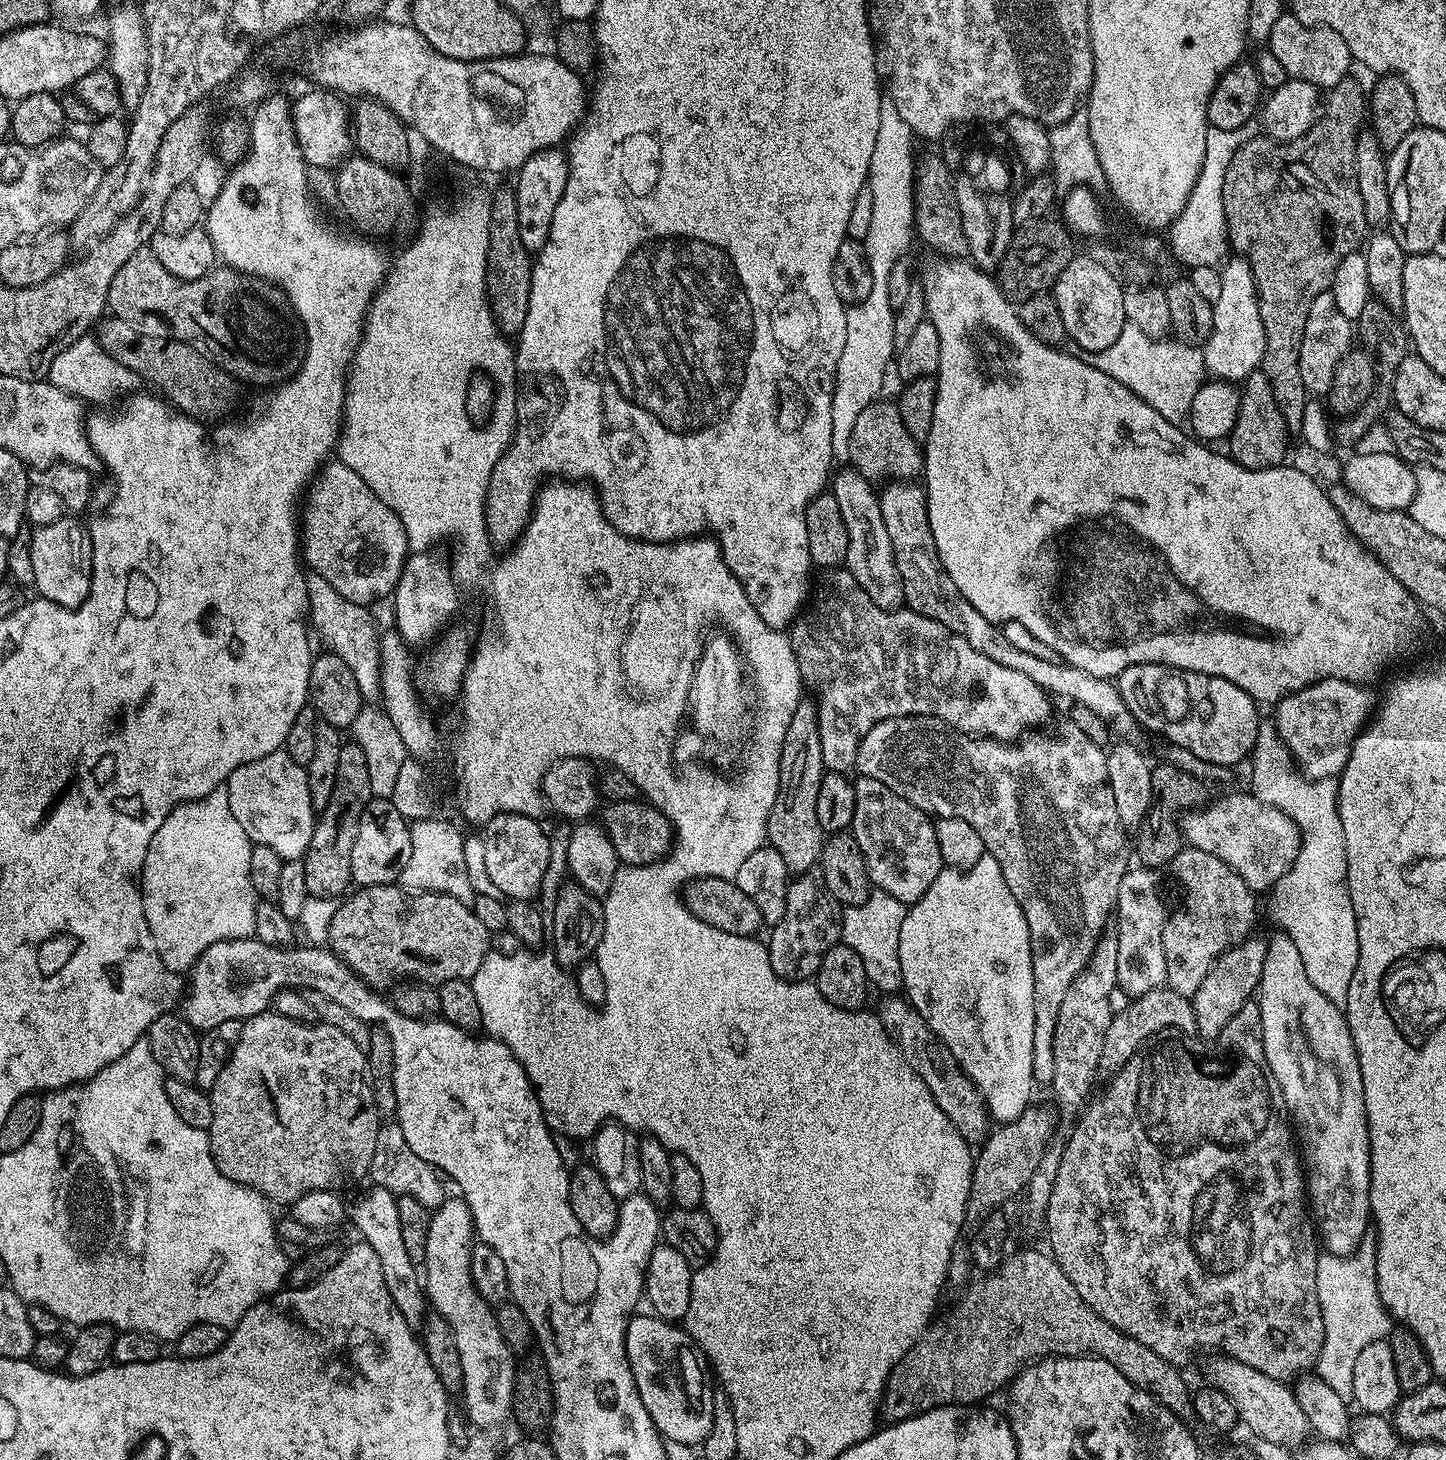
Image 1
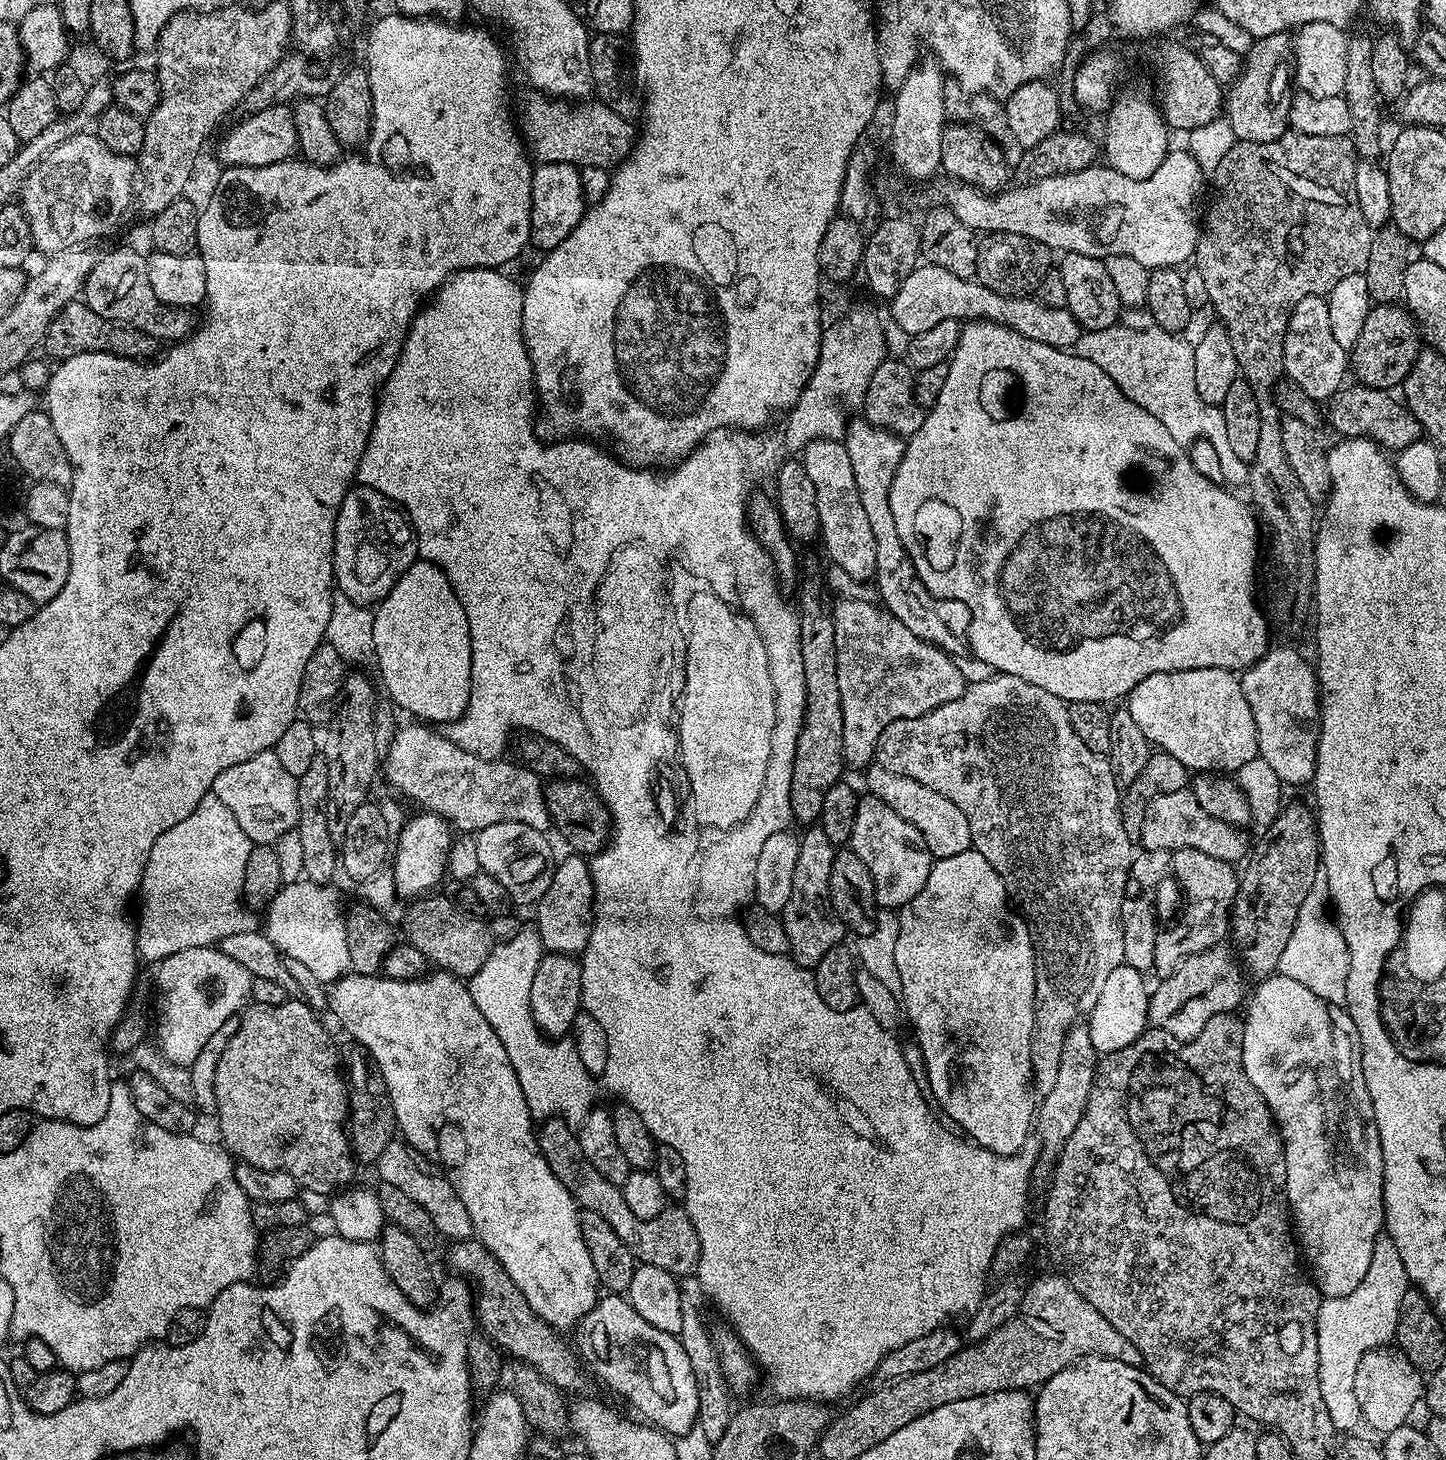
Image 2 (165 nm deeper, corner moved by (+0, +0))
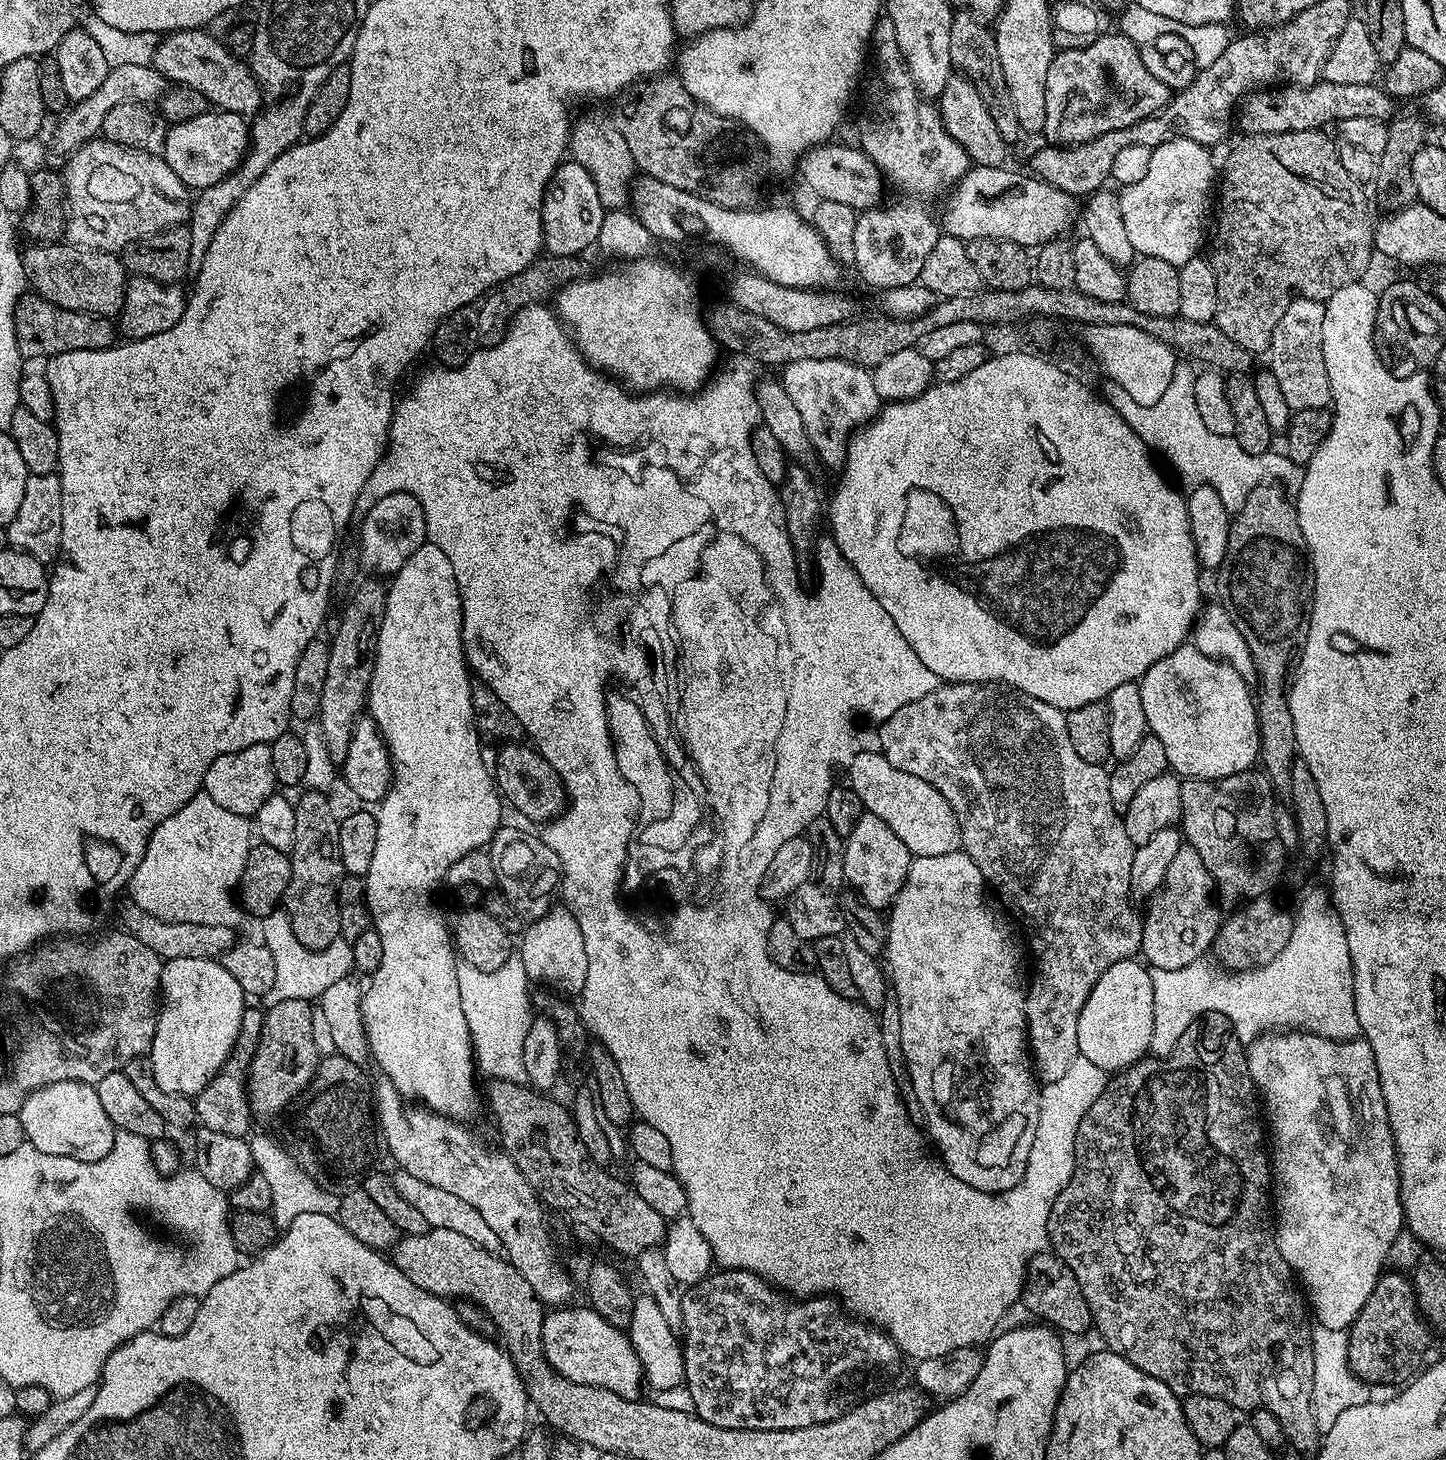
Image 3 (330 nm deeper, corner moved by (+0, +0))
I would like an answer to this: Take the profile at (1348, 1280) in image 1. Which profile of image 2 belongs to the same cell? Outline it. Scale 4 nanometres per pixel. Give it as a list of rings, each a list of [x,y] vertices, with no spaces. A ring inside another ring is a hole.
[[[1381,1234],[1374,1242],[1374,1254],[1370,1258],[1370,1270],[1366,1270],[1366,1278],[1358,1286],[1358,1290],[1350,1290],[1342,1298],[1321,1299],[1316,1333],[1318,1334],[1318,1378],[1322,1386],[1322,1398],[1326,1401],[1326,1410],[1330,1410],[1330,1422],[1334,1422],[1337,1433],[1352,1432],[1361,1427],[1362,1417],[1358,1398],[1354,1398],[1354,1373],[1358,1371],[1358,1362],[1362,1362],[1362,1354],[1375,1348],[1391,1345],[1396,1339],[1398,1326],[1398,1306],[1402,1306],[1402,1294],[1410,1290],[1410,1281],[1406,1274],[1406,1266],[1402,1266],[1402,1258],[1398,1254],[1398,1246],[1394,1246],[1394,1238]]]

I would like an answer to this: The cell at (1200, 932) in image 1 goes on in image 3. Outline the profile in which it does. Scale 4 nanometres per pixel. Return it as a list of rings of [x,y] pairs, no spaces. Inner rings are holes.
[[[1180,847],[1166,870],[1164,885],[1147,901],[1148,913],[1142,916],[1144,929],[1140,952],[1143,959],[1152,968],[1162,970],[1182,970],[1182,966],[1190,966],[1201,959],[1205,955],[1204,951],[1207,948],[1209,951],[1215,945],[1216,933],[1220,931],[1222,915],[1215,903],[1210,870],[1206,870],[1198,850]]]

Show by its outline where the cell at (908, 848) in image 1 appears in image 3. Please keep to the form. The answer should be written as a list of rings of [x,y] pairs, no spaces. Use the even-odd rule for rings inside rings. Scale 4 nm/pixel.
[[[865,812],[858,826],[854,826],[854,830],[844,841],[844,878],[851,891],[872,908],[888,910],[895,904],[896,895],[906,882],[906,874],[913,859],[912,852],[906,850],[898,834],[894,834],[894,830],[890,830],[890,826],[882,822],[882,818]]]

